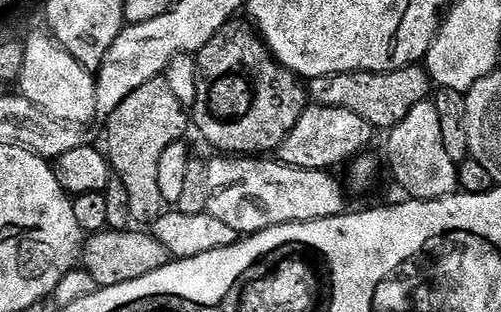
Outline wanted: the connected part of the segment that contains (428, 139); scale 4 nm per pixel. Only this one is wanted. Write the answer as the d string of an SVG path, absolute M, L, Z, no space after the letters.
M434 102L418 103L405 118L390 128L387 139L387 163L391 166L391 175L399 182L399 187L404 191L404 196L411 199L444 199L459 191L459 168L445 153L445 145L441 145L441 117L437 117Z

